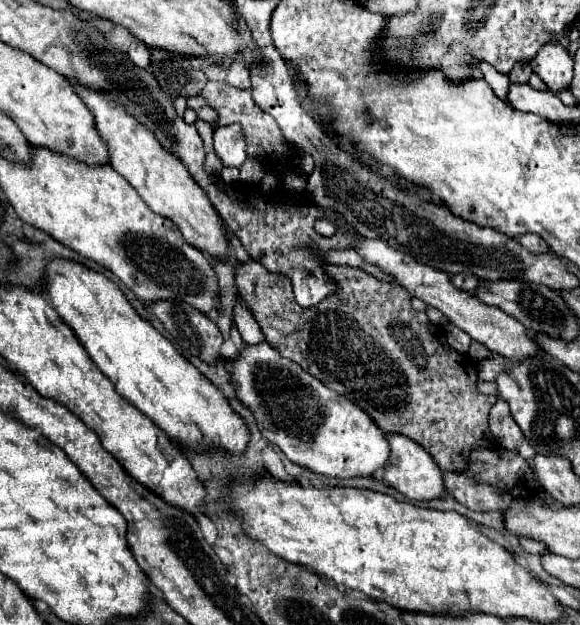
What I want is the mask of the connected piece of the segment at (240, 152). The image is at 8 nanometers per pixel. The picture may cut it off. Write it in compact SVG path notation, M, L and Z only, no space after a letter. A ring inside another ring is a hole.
M229 126L229 128L215 128L215 146L213 146L217 158L221 160L223 166L233 166L241 168L245 162L245 138L239 130L239 126Z

